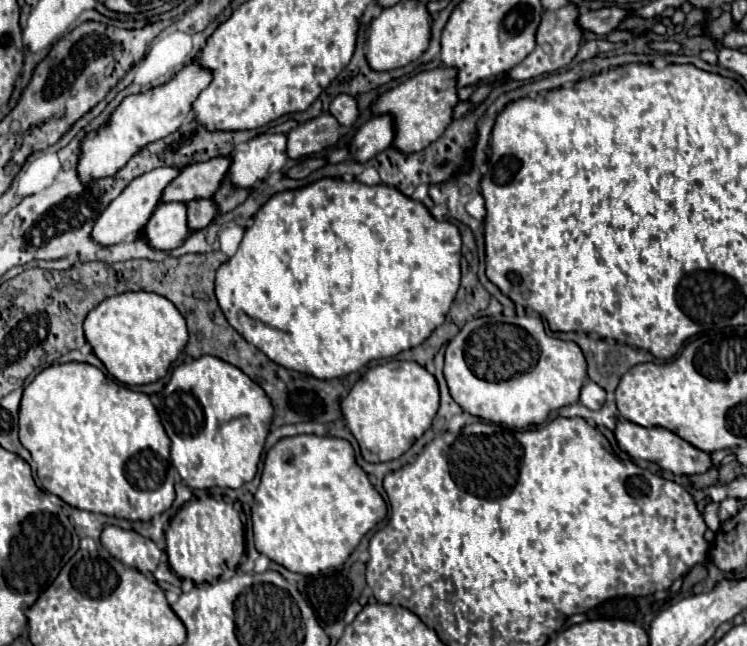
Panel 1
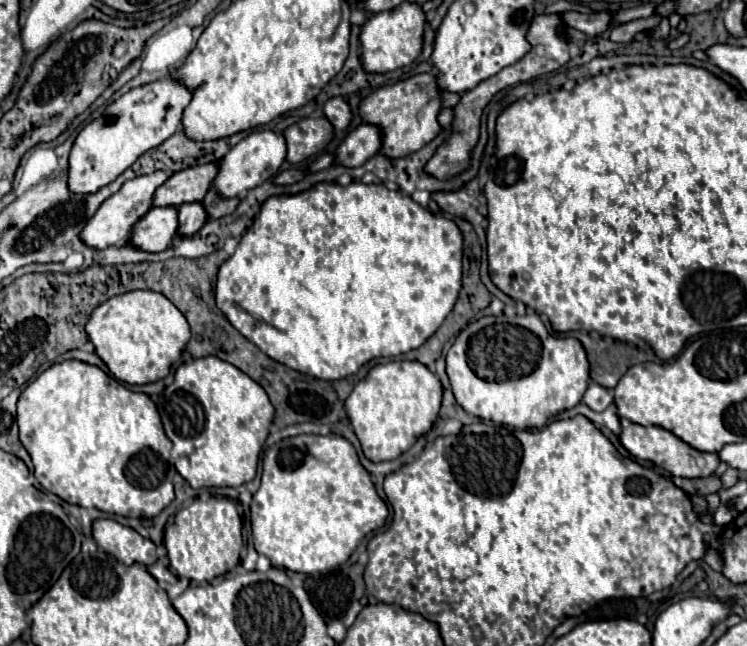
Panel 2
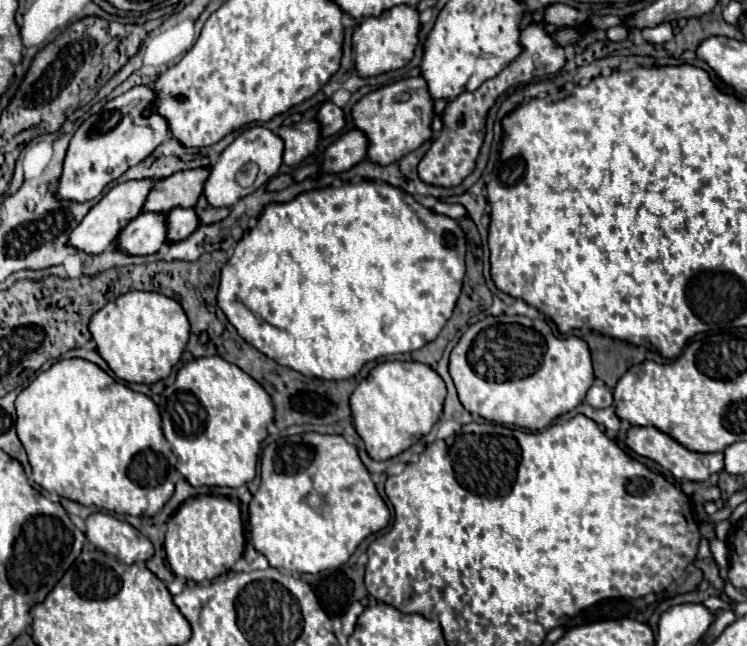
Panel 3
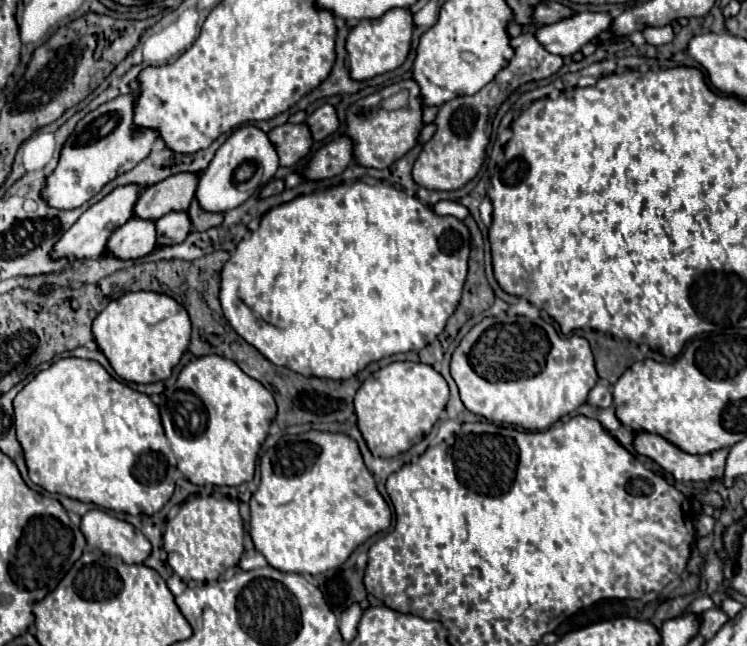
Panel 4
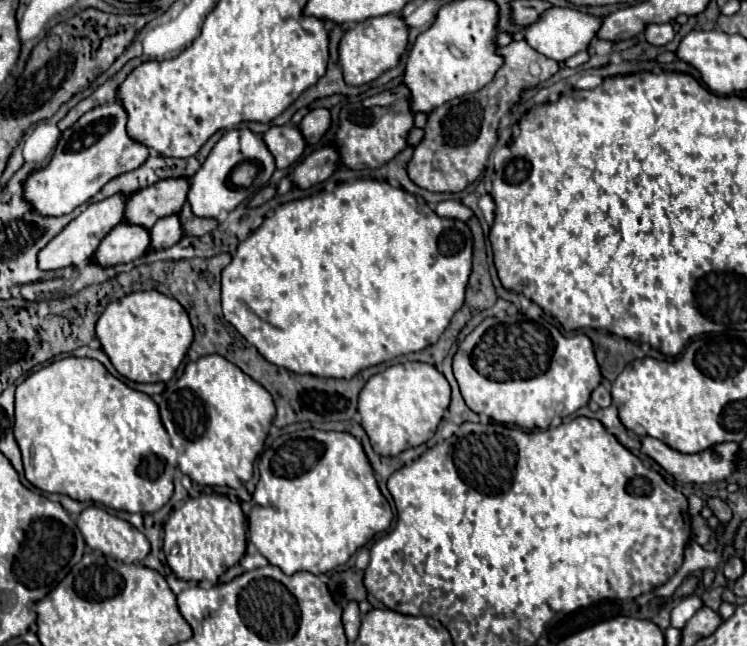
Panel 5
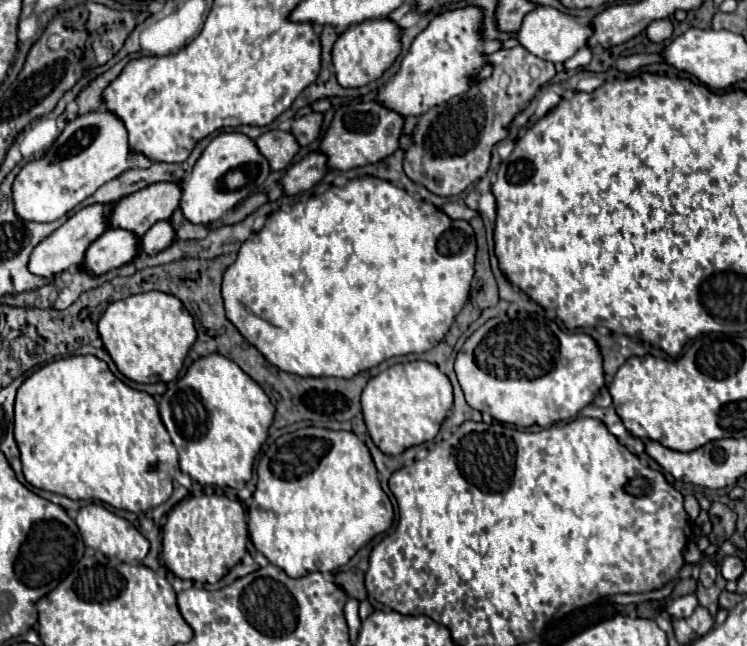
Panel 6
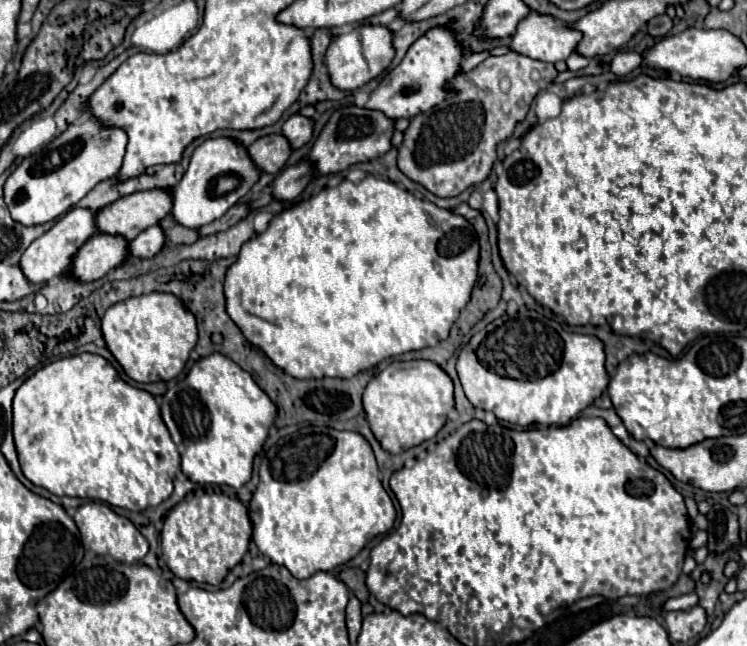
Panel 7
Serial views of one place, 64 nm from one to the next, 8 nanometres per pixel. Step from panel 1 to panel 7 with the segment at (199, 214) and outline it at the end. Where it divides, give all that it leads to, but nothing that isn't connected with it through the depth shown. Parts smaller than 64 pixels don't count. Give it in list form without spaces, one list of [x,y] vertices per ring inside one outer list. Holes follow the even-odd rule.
[[[150,226],[144,232],[140,232],[134,240],[128,242],[128,256],[134,258],[152,258],[160,248],[164,246],[166,238],[160,226]]]

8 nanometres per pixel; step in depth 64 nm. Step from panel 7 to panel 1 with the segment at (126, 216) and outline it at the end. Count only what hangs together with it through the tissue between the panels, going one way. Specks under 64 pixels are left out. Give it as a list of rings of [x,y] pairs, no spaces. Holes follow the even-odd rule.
[[[212,158],[180,170],[180,176],[164,188],[160,202],[190,202],[196,198],[210,198],[222,184],[230,166],[230,158]]]

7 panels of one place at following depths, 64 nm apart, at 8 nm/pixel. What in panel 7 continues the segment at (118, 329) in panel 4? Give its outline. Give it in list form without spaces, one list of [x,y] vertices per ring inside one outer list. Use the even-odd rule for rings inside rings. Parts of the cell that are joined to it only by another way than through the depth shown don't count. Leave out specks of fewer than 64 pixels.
[[[162,292],[132,296],[110,306],[102,318],[102,334],[112,356],[136,382],[166,382],[176,378],[198,340],[194,314],[180,298]]]

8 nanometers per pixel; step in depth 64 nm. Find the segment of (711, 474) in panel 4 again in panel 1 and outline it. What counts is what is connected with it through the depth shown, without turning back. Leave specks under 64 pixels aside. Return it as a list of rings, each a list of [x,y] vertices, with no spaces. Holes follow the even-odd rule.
[[[618,422],[616,426],[616,440],[619,447],[630,454],[634,460],[648,460],[658,464],[664,470],[670,470],[672,474],[678,476],[692,476],[692,474],[704,474],[706,470],[710,470],[712,464],[712,456],[708,452],[702,452],[698,448],[694,448],[692,444],[688,444],[686,440],[682,440],[680,436],[676,436],[674,432],[666,430],[666,428],[644,428],[632,422]]]

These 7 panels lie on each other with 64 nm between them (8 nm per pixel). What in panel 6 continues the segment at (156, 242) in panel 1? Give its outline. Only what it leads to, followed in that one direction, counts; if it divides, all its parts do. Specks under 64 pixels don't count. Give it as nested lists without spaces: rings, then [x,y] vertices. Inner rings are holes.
[[[108,228],[86,250],[82,268],[92,276],[102,276],[128,264],[138,254],[138,238],[132,232]]]

